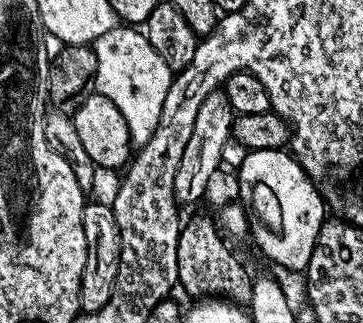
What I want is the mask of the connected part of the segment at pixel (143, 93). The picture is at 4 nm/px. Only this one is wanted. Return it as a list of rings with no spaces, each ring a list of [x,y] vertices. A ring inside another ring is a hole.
[[[116,25],[93,42],[96,53],[94,88],[119,109],[127,121],[130,140],[137,145],[153,135],[163,109],[164,98],[173,82],[173,72],[163,57],[152,49],[142,30],[131,25]]]

